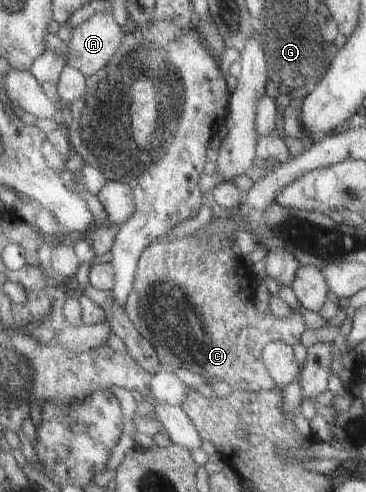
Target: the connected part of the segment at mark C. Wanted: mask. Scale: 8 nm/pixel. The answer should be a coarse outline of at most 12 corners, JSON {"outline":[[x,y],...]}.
{"outline":[[207,225],[156,238],[125,303],[162,366],[270,391],[305,319],[246,299],[248,261]]}

